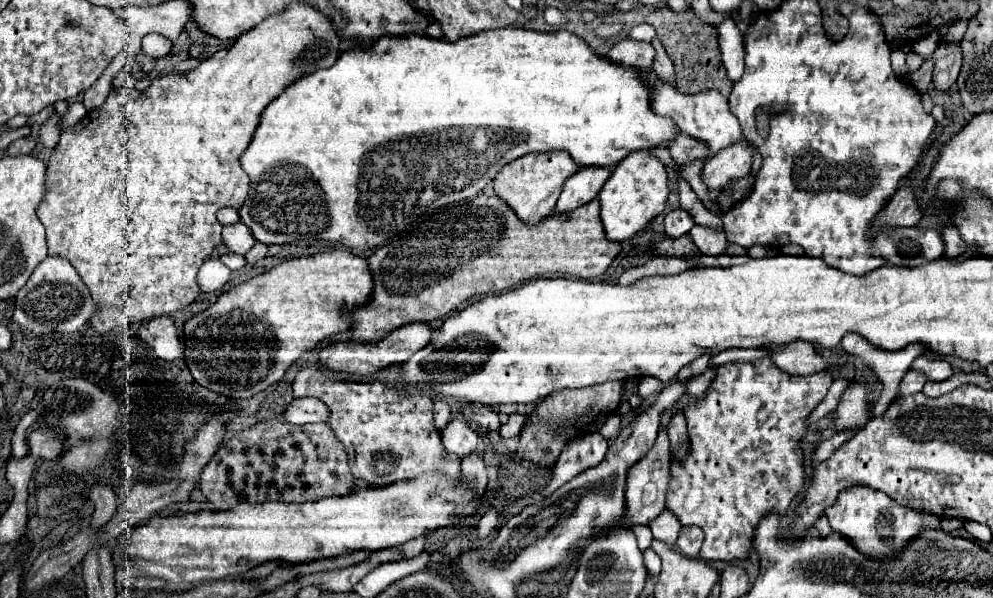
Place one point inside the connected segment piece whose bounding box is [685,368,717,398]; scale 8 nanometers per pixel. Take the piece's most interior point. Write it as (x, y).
(697, 385)

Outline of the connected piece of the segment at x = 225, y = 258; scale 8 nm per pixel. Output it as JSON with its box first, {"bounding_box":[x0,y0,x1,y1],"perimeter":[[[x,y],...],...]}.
{"bounding_box":[219,252,245,270],"perimeter":[[[223,252],[221,256],[219,256],[219,260],[227,266],[227,268],[231,268],[231,270],[239,270],[239,268],[243,268],[245,266],[245,256],[239,256],[239,254],[235,254],[235,252]]]}

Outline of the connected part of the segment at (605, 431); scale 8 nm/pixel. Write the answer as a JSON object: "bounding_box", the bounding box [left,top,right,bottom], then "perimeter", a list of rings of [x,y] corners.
{"bounding_box":[599,414,621,442],"perimeter":[[[617,414],[610,415],[605,424],[599,430],[599,433],[603,435],[609,442],[615,440],[621,429],[621,417]]]}

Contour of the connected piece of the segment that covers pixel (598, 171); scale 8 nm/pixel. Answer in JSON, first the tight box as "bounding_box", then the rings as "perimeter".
{"bounding_box":[557,168,609,212],"perimeter":[[[579,168],[561,190],[557,200],[557,212],[573,212],[575,208],[593,200],[609,178],[607,168]]]}

